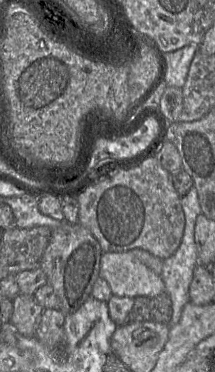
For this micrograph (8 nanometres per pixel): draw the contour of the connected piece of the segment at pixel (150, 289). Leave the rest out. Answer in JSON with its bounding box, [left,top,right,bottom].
[99,251,165,298]

